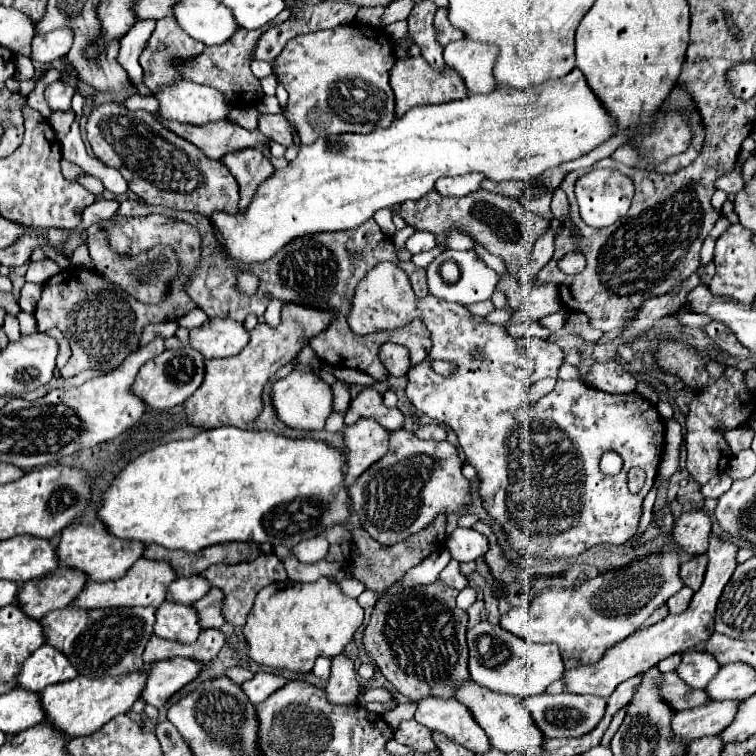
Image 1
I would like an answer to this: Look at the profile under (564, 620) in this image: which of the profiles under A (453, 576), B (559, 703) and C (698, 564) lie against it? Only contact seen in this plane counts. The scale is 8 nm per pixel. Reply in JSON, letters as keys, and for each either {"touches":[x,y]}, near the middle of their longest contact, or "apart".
{"A":"apart","B":"apart","C":{"touches":[680,576]}}

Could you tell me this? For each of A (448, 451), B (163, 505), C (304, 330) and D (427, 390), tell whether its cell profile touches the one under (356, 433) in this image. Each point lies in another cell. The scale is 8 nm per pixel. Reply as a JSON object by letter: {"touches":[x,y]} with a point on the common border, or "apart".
{"A":{"touches":[375,461]},"B":{"touches":[345,466]},"C":"apart","D":"apart"}

